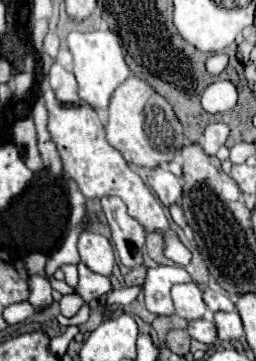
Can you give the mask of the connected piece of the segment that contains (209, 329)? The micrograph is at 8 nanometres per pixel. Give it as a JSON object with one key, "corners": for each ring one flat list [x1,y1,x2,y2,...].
{"corners":[[200,318,200,320,192,320,188,324,188,334,198,340,198,342,204,342,204,344,214,344,216,342,216,328,214,328,214,322,206,320,206,318]]}

